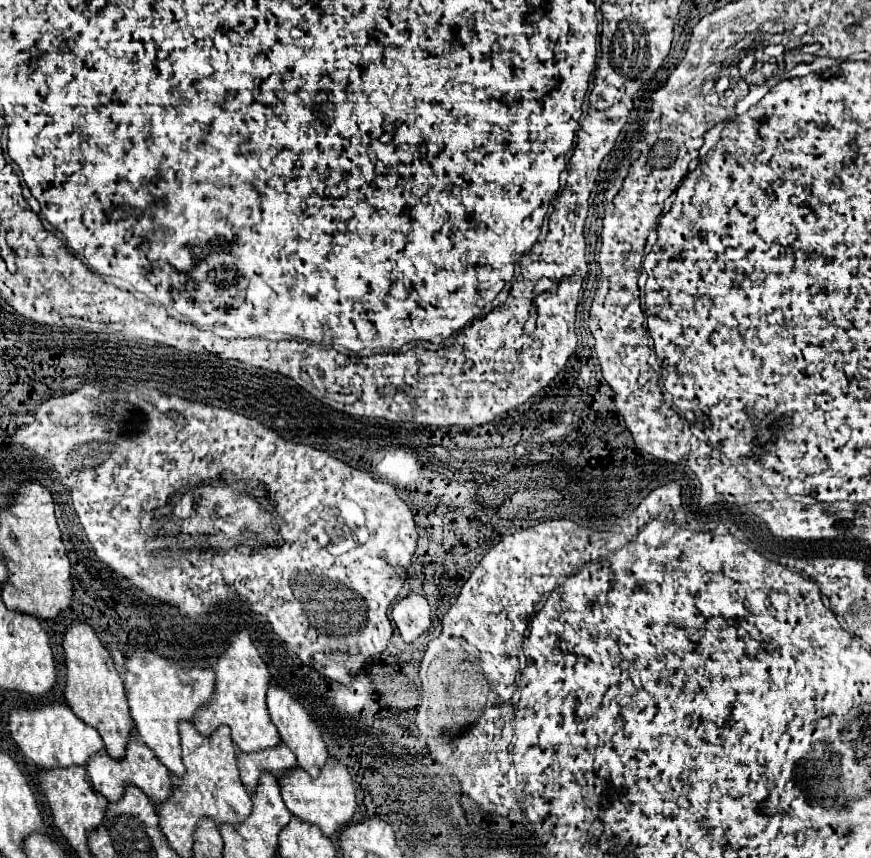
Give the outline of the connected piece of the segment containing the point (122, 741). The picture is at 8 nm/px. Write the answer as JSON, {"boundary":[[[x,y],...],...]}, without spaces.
{"boundary":[[[72,624],[64,634],[64,652],[66,652],[66,668],[68,668],[68,680],[66,680],[66,704],[72,708],[72,712],[86,724],[98,730],[98,734],[104,740],[106,752],[122,760],[126,756],[126,746],[134,730],[134,722],[130,718],[124,682],[114,666],[112,656],[102,646],[94,630],[86,624]]]}

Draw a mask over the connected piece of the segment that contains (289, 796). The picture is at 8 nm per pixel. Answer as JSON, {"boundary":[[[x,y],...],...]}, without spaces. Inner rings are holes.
{"boundary":[[[330,760],[322,768],[322,774],[316,780],[312,780],[310,774],[306,774],[300,766],[296,766],[296,770],[290,776],[280,778],[278,782],[280,782],[280,792],[288,810],[296,818],[318,826],[322,834],[334,836],[352,822],[352,816],[356,812],[356,792],[354,792],[352,778],[342,762]]]}

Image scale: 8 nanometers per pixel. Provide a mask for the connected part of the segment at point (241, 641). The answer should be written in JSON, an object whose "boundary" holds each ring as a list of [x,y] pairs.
{"boundary":[[[242,630],[230,638],[230,646],[220,656],[218,664],[214,666],[214,672],[216,672],[216,692],[214,692],[210,704],[196,714],[196,718],[194,718],[196,730],[202,736],[210,736],[220,726],[228,726],[232,732],[234,744],[244,754],[272,750],[278,744],[282,744],[276,726],[268,718],[268,706],[266,706],[266,692],[272,684],[272,676],[246,630]]]}

